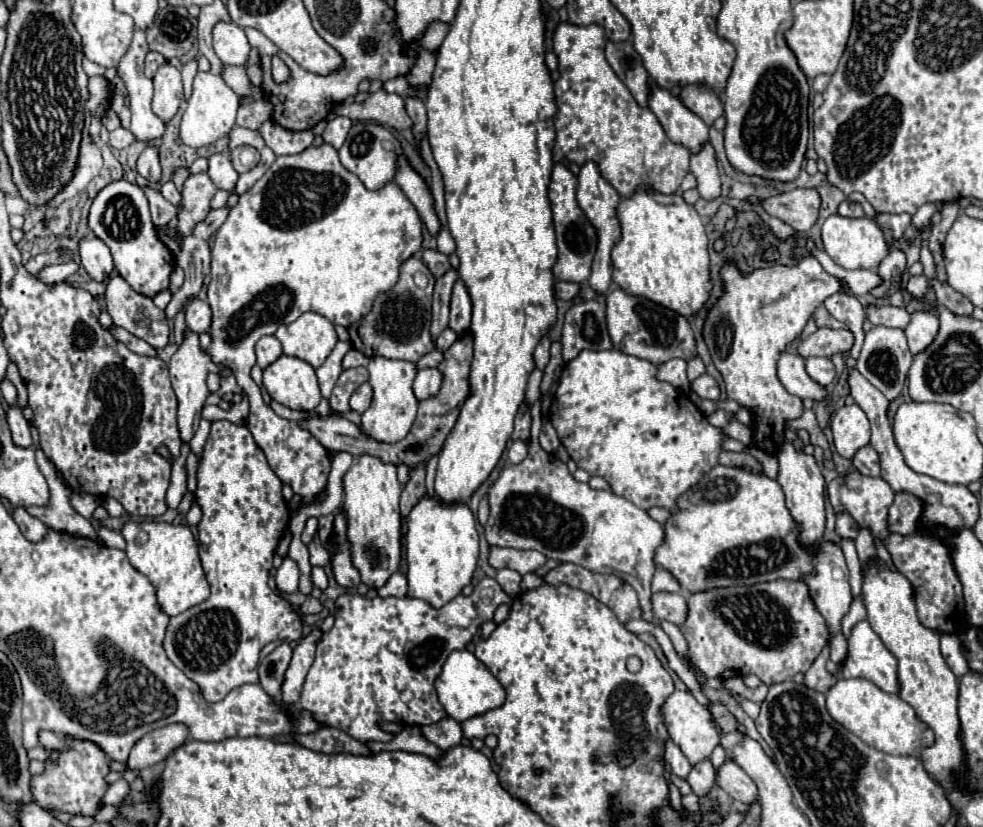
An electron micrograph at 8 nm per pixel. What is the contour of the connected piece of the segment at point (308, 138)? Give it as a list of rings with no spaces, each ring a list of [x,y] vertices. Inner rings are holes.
[[[273,121],[263,123],[259,133],[263,135],[267,147],[275,155],[295,155],[295,153],[301,153],[303,149],[307,149],[311,143],[314,146],[320,146],[324,143],[323,138],[320,135],[315,137],[315,133],[311,129],[287,131],[287,129],[281,129],[279,125],[275,125]]]

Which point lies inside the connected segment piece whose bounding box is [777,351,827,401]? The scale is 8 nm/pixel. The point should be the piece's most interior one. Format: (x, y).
(791, 371)

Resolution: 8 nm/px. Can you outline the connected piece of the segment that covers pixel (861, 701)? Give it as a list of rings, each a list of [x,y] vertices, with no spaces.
[[[839,679],[827,691],[827,711],[847,731],[857,735],[867,745],[891,755],[917,755],[923,747],[933,743],[931,729],[919,721],[915,709],[899,699],[895,693],[881,691],[867,679]]]

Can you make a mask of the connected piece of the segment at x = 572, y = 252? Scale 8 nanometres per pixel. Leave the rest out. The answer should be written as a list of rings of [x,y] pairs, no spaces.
[[[557,163],[553,167],[553,175],[549,183],[549,201],[553,209],[553,223],[555,223],[557,247],[559,247],[559,257],[553,267],[553,275],[559,281],[581,283],[587,281],[591,275],[591,263],[597,249],[597,233],[593,225],[587,221],[585,213],[579,209],[575,201],[575,191],[577,191],[577,177],[563,163]]]

